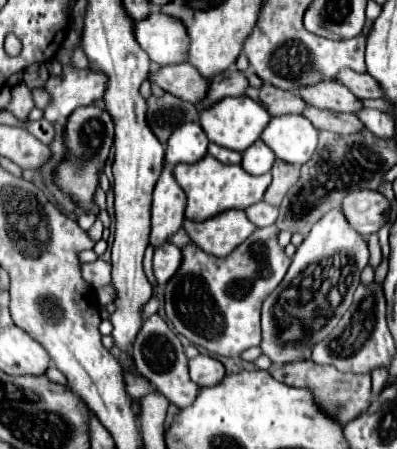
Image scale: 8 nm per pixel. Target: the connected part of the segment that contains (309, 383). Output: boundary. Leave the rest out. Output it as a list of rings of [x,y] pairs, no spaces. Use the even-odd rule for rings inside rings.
[[[297,361],[293,365],[281,365],[273,371],[273,377],[285,385],[291,387],[305,387],[313,393],[315,405],[333,421],[337,421],[341,427],[365,413],[365,409],[371,405],[371,377],[357,377],[353,373],[341,373],[337,369],[331,369],[329,365],[321,367],[313,361]]]

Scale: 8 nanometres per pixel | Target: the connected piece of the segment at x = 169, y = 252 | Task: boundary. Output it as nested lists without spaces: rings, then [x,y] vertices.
[[[163,243],[155,249],[153,275],[159,283],[159,287],[163,287],[165,281],[169,281],[169,277],[173,277],[173,273],[177,271],[179,261],[181,261],[181,251],[173,243]]]

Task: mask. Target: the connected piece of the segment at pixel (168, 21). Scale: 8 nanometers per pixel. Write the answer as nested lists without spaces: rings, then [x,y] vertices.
[[[151,11],[149,17],[133,25],[133,33],[153,63],[169,65],[185,61],[185,29],[173,17]]]

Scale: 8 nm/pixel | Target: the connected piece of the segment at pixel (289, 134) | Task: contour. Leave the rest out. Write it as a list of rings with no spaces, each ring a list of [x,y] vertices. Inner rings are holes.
[[[281,115],[269,121],[261,139],[273,149],[277,159],[303,165],[317,149],[319,131],[303,115]]]

